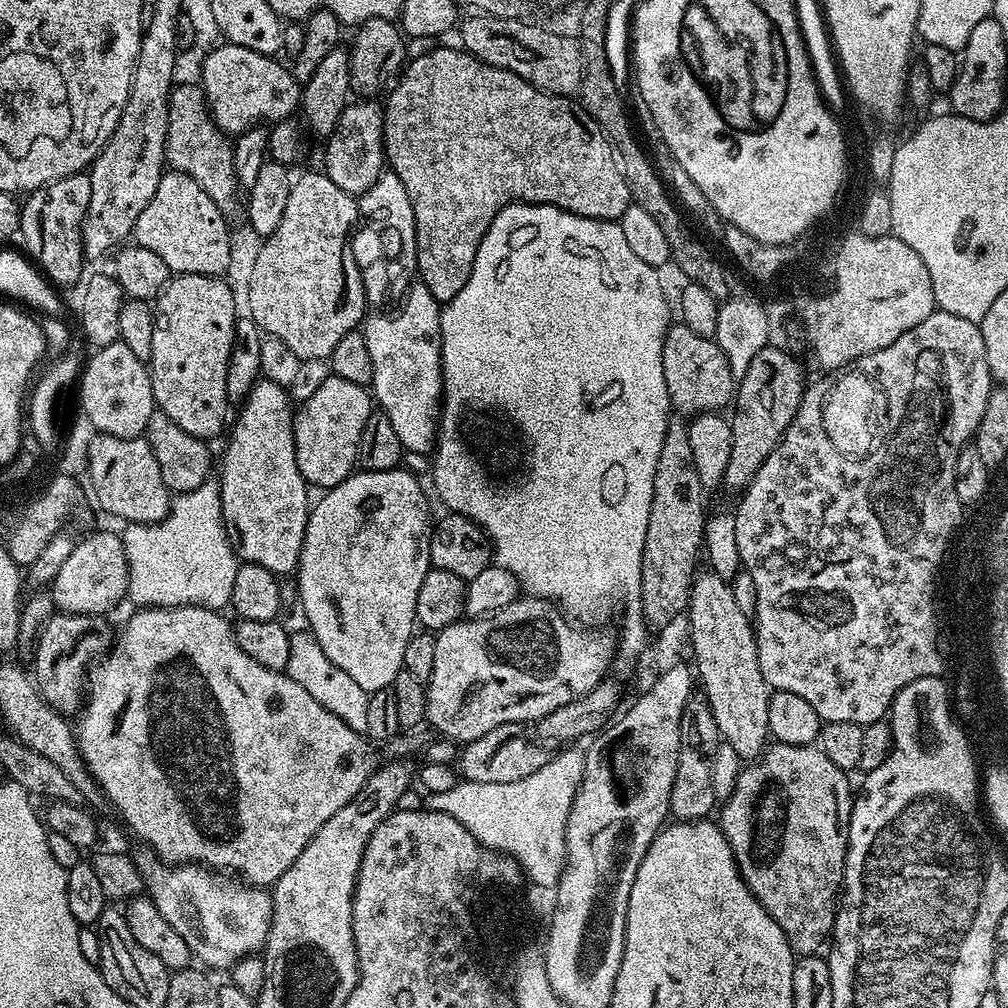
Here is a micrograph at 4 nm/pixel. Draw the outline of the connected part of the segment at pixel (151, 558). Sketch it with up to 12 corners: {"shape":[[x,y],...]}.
{"shape":[[215,479],[122,539],[129,601],[231,605],[238,557]]}

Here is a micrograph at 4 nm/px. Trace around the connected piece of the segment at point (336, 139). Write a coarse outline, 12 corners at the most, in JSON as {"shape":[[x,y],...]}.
{"shape":[[348,103],[327,137],[324,175],[361,197],[385,171],[384,114]]}

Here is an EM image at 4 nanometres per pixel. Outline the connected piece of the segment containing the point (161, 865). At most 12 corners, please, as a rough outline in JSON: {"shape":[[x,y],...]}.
{"shape":[[135,864],[205,969],[263,949],[272,898],[203,864]]}

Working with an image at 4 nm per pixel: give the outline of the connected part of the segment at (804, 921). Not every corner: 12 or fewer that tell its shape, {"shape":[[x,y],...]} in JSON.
{"shape":[[819,747],[741,767],[718,823],[797,957],[836,925],[854,799]]}

